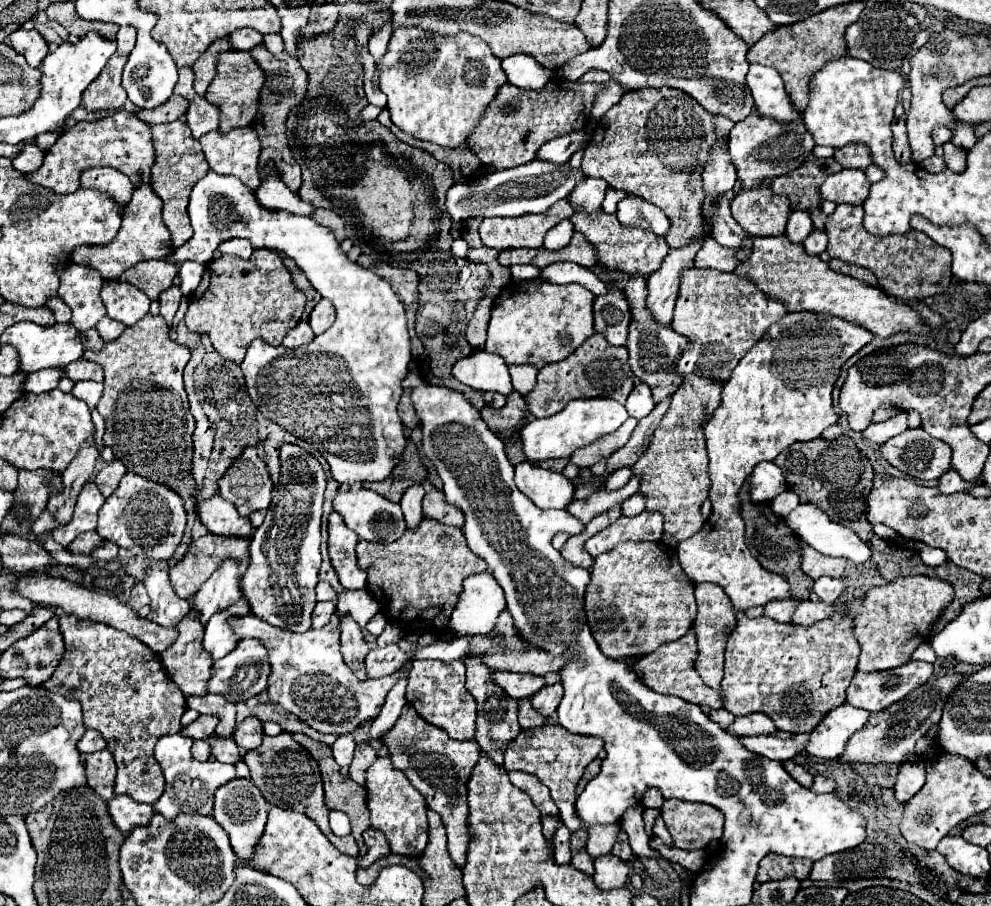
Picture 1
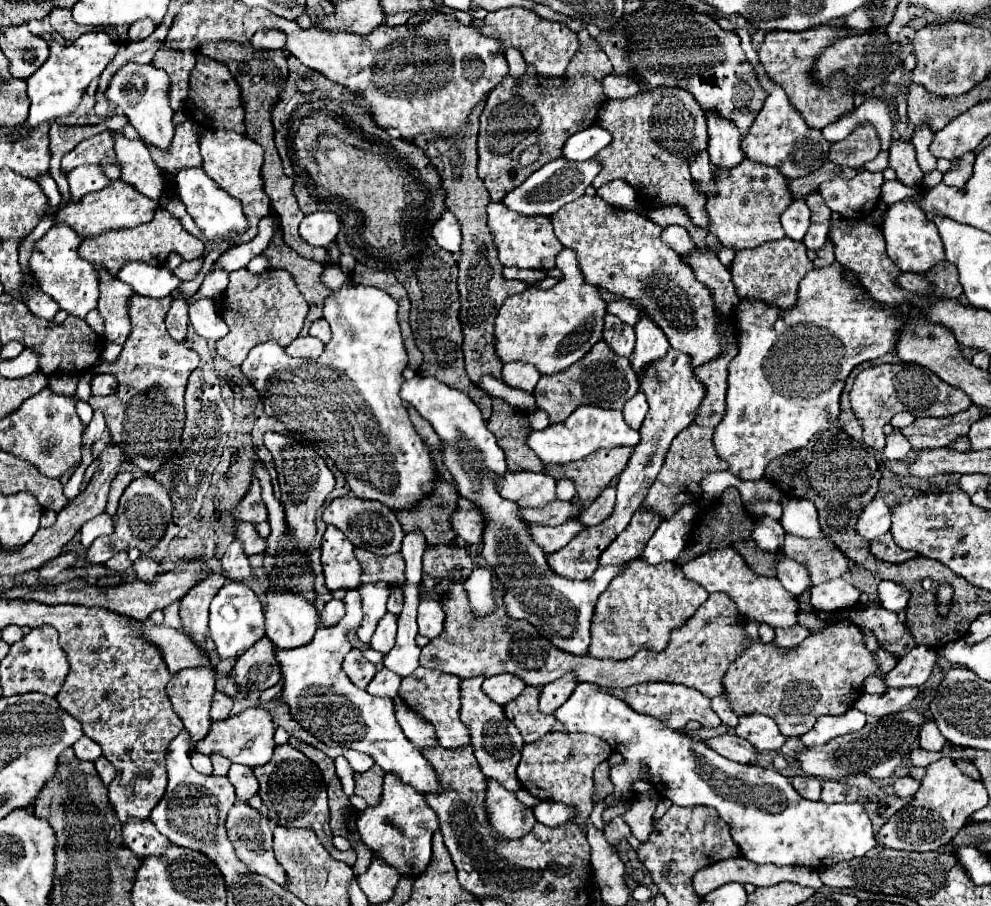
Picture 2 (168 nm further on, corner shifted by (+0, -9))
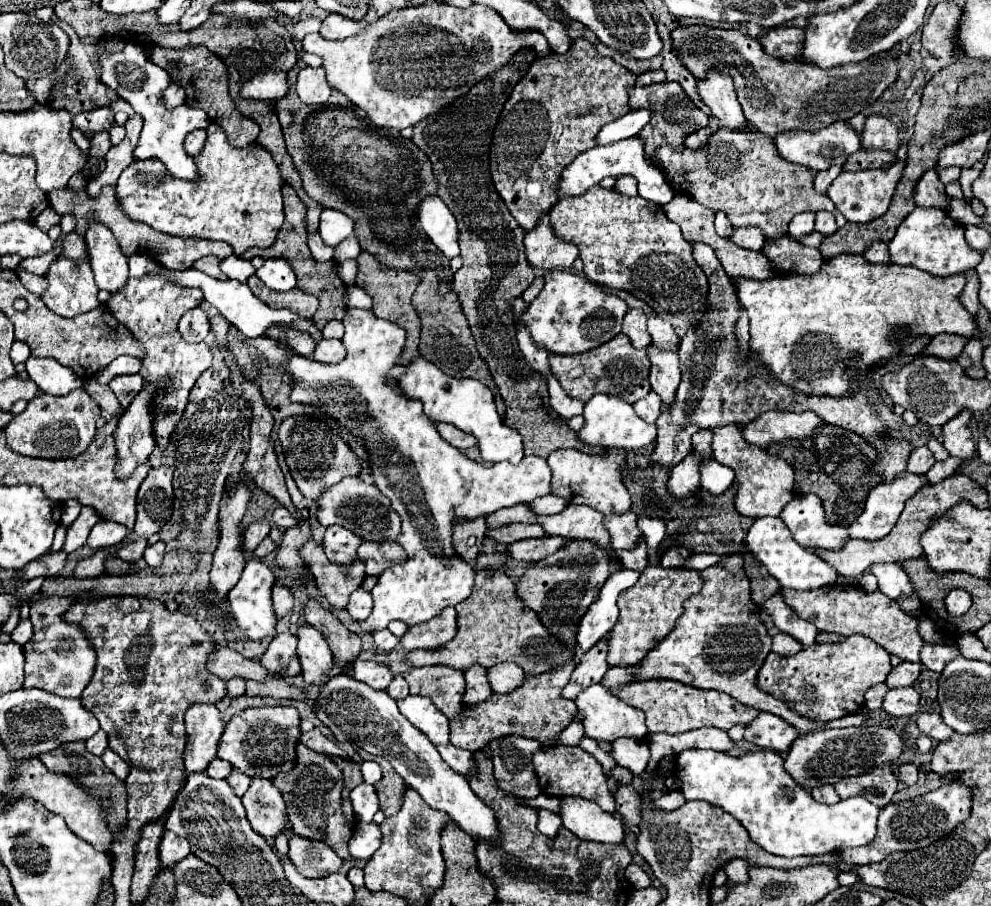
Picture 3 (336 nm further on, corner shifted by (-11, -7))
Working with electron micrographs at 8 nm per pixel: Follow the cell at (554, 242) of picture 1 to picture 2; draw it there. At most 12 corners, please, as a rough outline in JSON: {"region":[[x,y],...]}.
{"region":[[574,251],[550,289],[508,297],[496,317],[502,363],[550,375],[602,339],[606,301]]}

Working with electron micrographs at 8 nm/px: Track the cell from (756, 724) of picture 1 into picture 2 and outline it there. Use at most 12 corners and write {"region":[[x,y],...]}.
{"region":[[742,715],[734,731],[758,751],[780,749],[786,737],[770,717]]}

